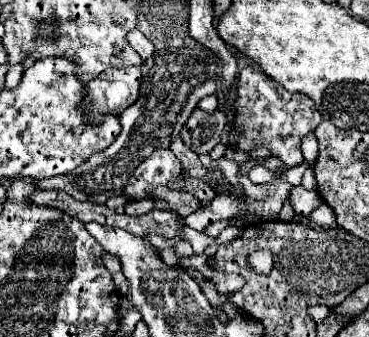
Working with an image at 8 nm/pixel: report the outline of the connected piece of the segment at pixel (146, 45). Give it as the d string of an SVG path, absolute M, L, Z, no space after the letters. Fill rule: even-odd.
M133 29L129 35L127 35L127 41L131 43L131 47L141 55L141 59L145 61L145 59L149 59L151 55L153 55L153 51L155 51L155 47L153 47L153 43L139 31L139 29Z

